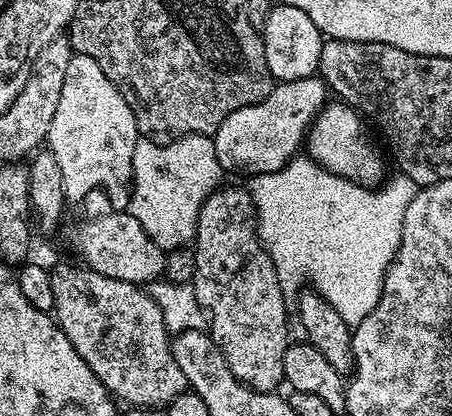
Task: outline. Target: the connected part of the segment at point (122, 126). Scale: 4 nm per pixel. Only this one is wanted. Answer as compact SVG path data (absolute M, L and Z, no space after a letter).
M73 53L70 64L66 64L66 81L62 84L62 96L58 99L58 108L54 112L54 120L50 120L50 132L48 133L46 143L47 149L52 151L54 160L58 160L58 164L62 168L62 184L64 185L65 199L69 203L80 202L87 194L94 193L99 186L116 186L119 182L131 183L133 181L132 157L134 156L137 139L138 131L136 129L136 121L134 120L134 112L130 112L130 104L126 104L122 92L113 84L110 76L106 76L106 72L102 72L102 68L98 68L98 60L94 60L90 56Z

